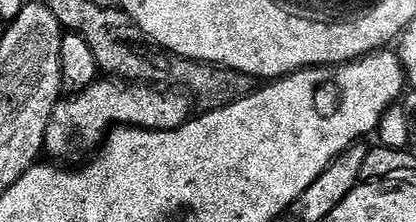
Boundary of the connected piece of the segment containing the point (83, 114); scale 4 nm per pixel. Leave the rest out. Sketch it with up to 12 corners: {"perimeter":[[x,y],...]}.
{"perimeter":[[97,80],[56,103],[56,158],[92,156],[117,126],[177,130],[183,108],[146,84]]}

